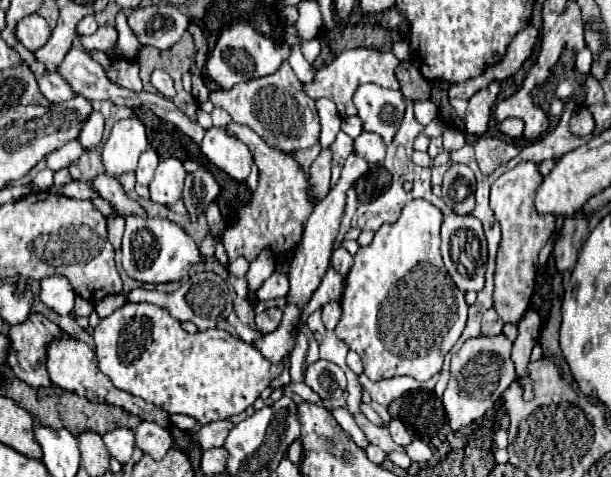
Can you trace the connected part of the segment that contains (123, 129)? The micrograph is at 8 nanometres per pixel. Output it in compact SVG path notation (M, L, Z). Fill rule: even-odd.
M121 119L113 125L109 139L103 145L105 173L121 177L123 173L137 169L139 155L147 149L145 127L139 119Z

